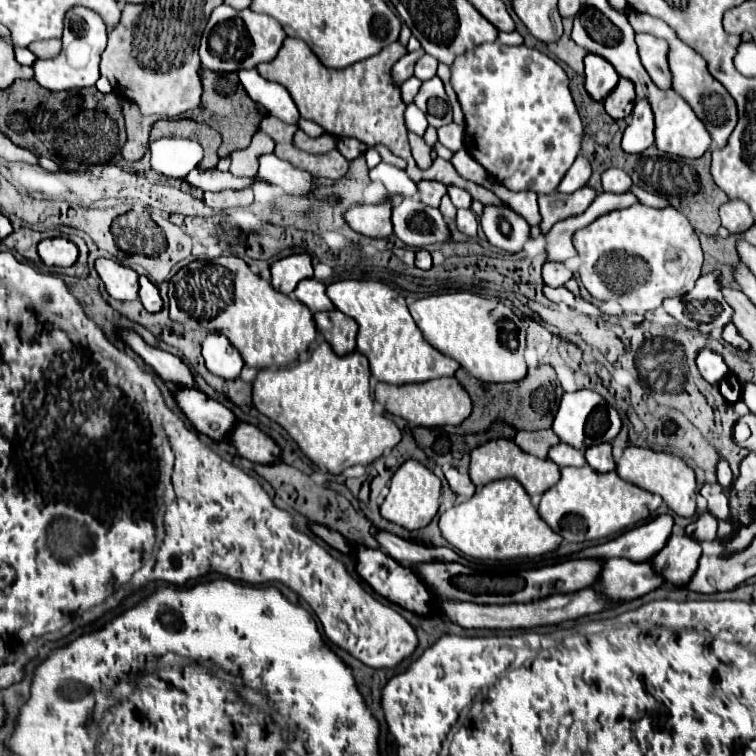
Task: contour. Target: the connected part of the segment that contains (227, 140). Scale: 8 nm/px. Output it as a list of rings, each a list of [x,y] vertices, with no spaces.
[[[201,69],[201,83],[203,83],[203,101],[199,107],[199,117],[195,113],[187,113],[183,117],[199,119],[201,123],[207,123],[215,131],[221,133],[223,143],[219,147],[219,157],[229,157],[231,153],[249,147],[251,137],[259,129],[259,123],[263,119],[263,113],[259,111],[259,105],[249,99],[243,85],[239,83],[237,73],[213,73],[209,69]]]

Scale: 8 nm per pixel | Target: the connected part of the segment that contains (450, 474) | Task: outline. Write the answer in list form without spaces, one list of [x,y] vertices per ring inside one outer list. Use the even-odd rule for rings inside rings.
[[[451,467],[451,469],[445,471],[445,477],[447,477],[447,481],[449,481],[449,487],[451,487],[457,495],[469,499],[469,497],[475,493],[475,485],[471,483],[471,479],[469,479],[467,473],[461,473],[459,469],[453,469],[453,467]]]

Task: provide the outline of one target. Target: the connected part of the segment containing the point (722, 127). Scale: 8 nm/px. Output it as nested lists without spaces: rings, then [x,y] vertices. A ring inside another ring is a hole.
[[[627,9],[627,17],[629,17],[629,23],[635,31],[645,31],[645,33],[651,33],[659,39],[665,39],[667,45],[669,45],[669,55],[667,55],[667,61],[669,61],[669,71],[671,71],[671,89],[677,91],[687,103],[689,107],[695,111],[695,115],[703,121],[703,125],[707,127],[707,131],[711,133],[713,141],[723,147],[727,143],[727,137],[731,135],[731,131],[735,129],[737,125],[737,109],[735,109],[735,101],[733,97],[725,91],[725,87],[707,71],[707,63],[705,59],[693,51],[689,45],[685,45],[677,33],[665,25],[661,19],[653,19],[649,15],[641,15],[633,9]]]

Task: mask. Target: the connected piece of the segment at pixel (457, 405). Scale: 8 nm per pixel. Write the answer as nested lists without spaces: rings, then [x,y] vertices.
[[[441,377],[425,383],[413,385],[387,385],[377,383],[375,399],[393,415],[403,417],[405,421],[421,427],[443,427],[443,425],[461,425],[471,415],[471,399],[467,391],[455,377]]]

